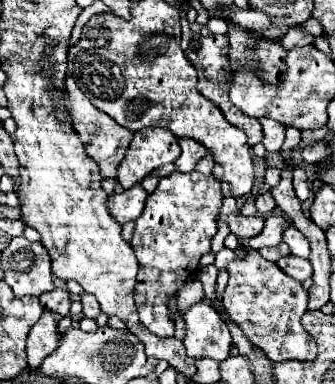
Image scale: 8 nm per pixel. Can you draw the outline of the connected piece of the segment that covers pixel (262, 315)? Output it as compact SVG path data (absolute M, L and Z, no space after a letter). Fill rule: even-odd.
M243 250L245 256L227 266L229 284L223 292L223 306L227 314L273 362L313 360L317 356L317 344L301 324L301 316L307 310L307 290L303 290L297 280L283 274L275 262L259 256L257 250Z

